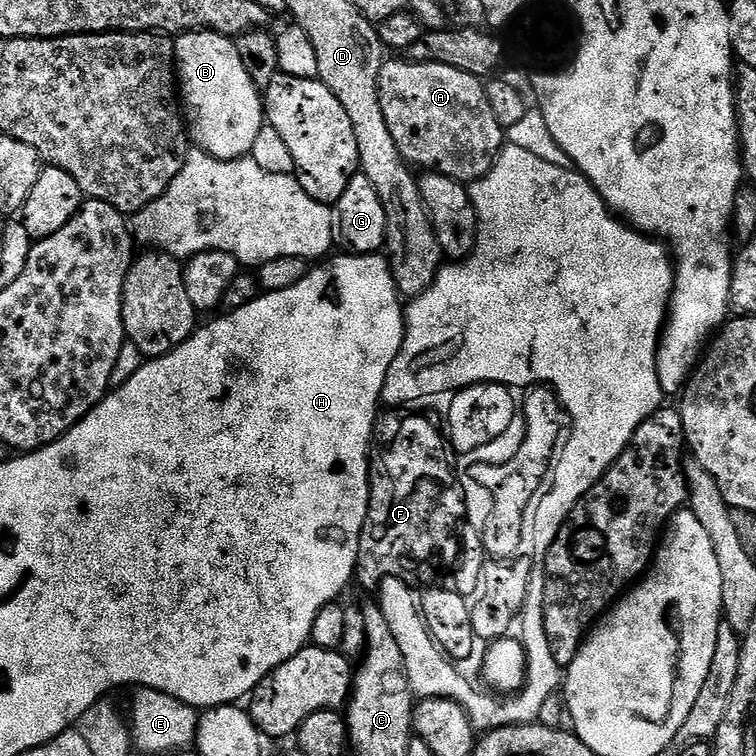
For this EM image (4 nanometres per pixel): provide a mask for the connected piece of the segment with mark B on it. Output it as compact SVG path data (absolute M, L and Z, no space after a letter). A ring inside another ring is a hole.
M181 32L175 37L176 45L176 70L178 73L178 95L182 101L182 111L186 121L186 127L191 143L195 147L201 148L206 154L210 154L216 160L238 160L247 157L254 146L254 138L258 138L258 130L262 130L266 123L264 115L264 101L262 99L261 89L256 87L256 83L246 74L246 66L242 66L242 58L238 58L236 41L231 36L223 36L217 32Z

